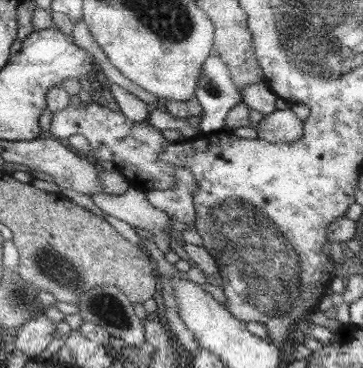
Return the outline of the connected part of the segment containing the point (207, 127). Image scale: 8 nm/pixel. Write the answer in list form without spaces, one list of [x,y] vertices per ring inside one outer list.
[[[215,51],[208,57],[207,62],[204,63],[204,67],[200,72],[198,87],[195,89],[195,96],[203,107],[204,117],[199,126],[201,133],[204,134],[222,130],[229,112],[233,107],[243,102],[243,95],[233,82],[231,69],[222,61],[222,57],[218,57],[215,54]]]

